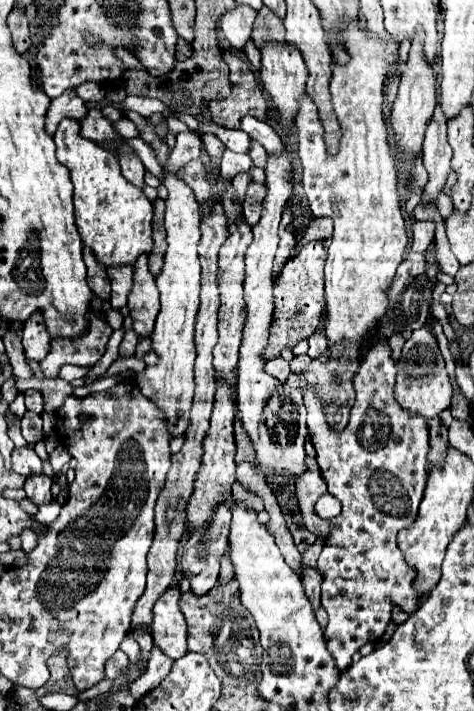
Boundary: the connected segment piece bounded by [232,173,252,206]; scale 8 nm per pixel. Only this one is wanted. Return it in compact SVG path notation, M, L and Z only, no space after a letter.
M238 173L232 180L232 185L236 189L238 196L240 197L240 205L242 206L243 198L246 193L248 183L252 181L250 173Z

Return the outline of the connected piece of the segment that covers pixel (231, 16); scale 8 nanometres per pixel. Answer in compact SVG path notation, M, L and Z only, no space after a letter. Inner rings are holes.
M238 7L232 11L226 11L226 15L220 19L220 29L224 31L230 45L238 51L244 51L246 43L252 39L252 23L256 19L256 13L250 11L250 7Z

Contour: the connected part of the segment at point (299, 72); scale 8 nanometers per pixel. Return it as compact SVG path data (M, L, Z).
M268 43L260 51L262 51L262 69L260 69L262 85L264 85L266 93L270 95L274 107L280 113L284 133L290 133L290 129L298 117L298 111L300 111L298 99L306 91L306 79L308 79L306 65L302 63L302 55L298 55L288 43L282 43L282 45L280 43Z

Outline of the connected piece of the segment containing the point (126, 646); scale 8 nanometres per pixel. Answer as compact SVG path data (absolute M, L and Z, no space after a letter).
M128 633L128 635L124 637L124 641L122 641L119 648L126 655L128 655L128 659L130 659L132 663L136 663L136 661L138 661L138 655L140 655L140 647L138 647L138 643L132 639L132 633Z

